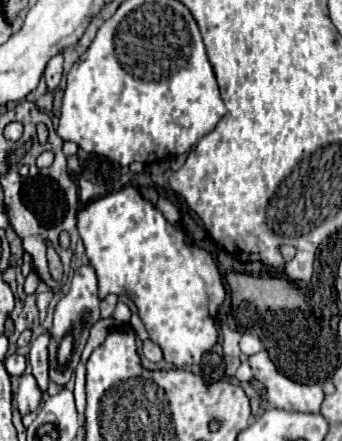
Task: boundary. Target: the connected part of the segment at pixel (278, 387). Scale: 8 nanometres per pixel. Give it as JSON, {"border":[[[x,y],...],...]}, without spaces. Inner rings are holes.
{"border":[[[259,350],[257,354],[245,358],[235,376],[239,382],[259,380],[265,386],[267,402],[281,410],[319,412],[321,400],[325,396],[319,384],[305,386],[283,376],[271,362],[267,350]]]}

